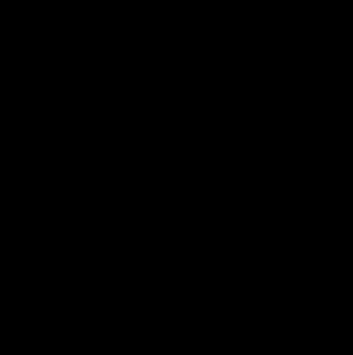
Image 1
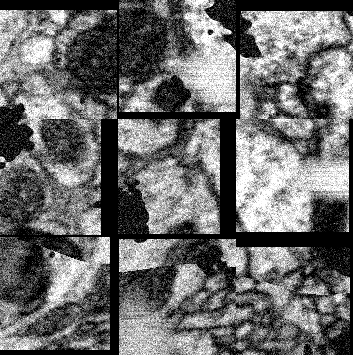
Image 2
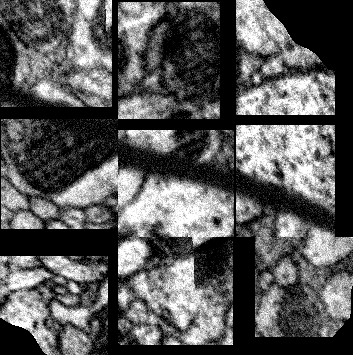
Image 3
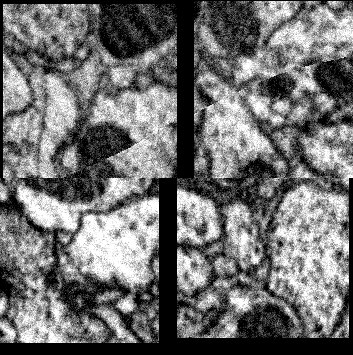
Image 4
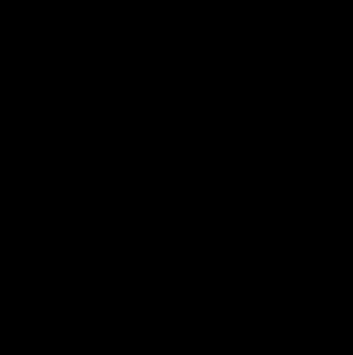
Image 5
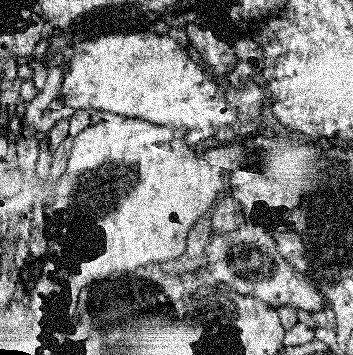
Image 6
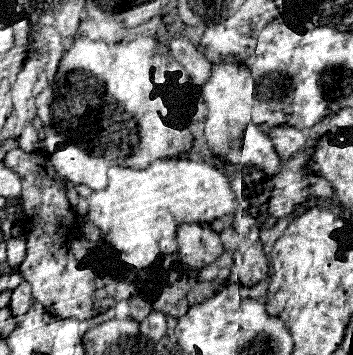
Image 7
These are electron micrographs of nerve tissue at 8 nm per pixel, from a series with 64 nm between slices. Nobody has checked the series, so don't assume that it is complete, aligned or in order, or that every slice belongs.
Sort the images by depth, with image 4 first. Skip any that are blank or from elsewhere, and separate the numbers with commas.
4, 7, 3, 2, 6

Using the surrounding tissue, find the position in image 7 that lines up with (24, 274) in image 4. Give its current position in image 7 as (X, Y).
(45, 222)

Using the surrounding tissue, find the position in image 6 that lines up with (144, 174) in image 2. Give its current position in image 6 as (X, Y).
(207, 194)

